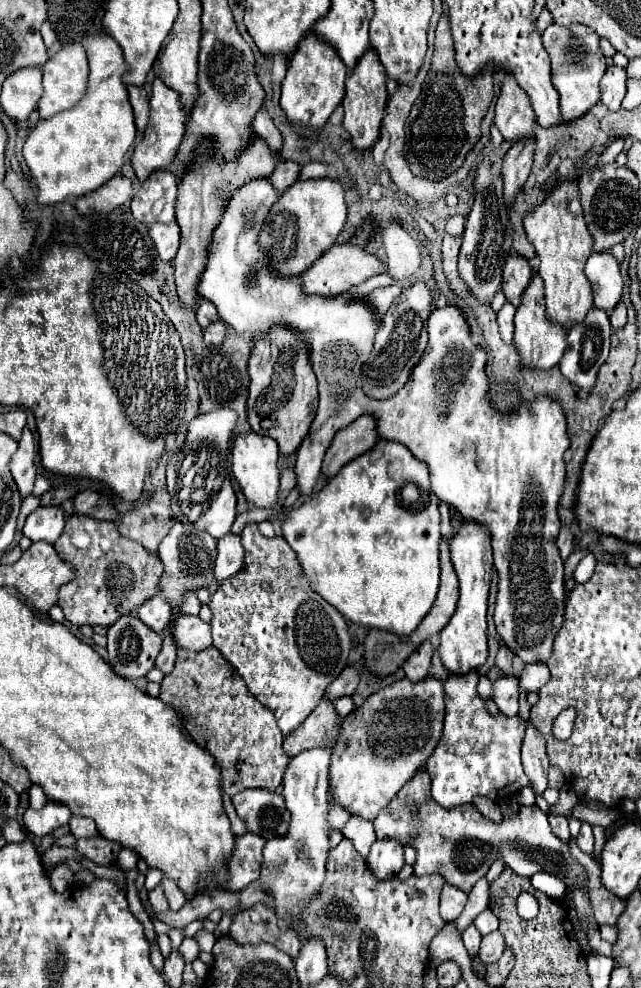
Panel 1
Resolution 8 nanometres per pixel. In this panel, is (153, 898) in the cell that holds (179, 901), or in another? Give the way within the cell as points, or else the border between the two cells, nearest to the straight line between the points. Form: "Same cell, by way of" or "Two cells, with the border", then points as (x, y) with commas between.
Two cells, with the border (159, 885), (162, 887), (163, 893), (166, 895), (167, 901), (169, 902), (171, 909)

